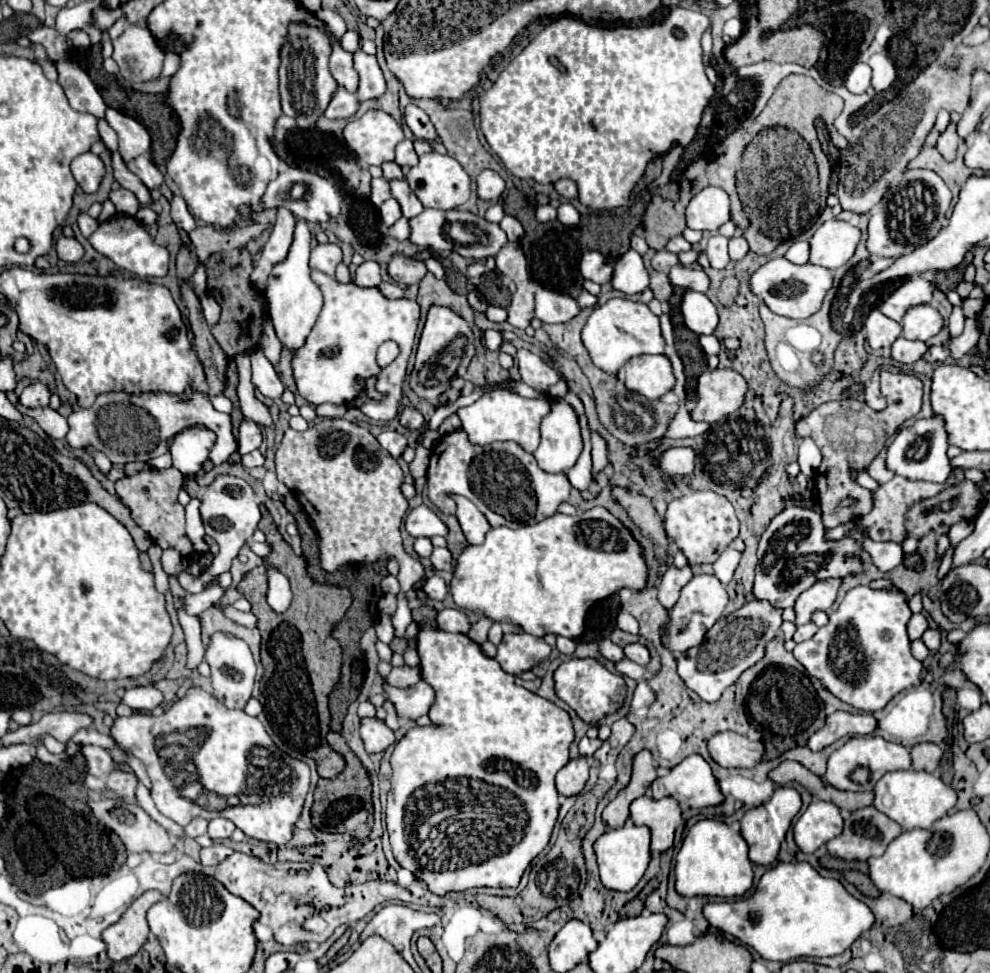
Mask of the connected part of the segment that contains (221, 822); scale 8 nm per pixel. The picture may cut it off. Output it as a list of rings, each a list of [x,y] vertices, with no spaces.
[[[218,817],[218,819],[212,819],[212,821],[210,821],[210,825],[208,825],[208,835],[210,835],[212,839],[218,839],[218,841],[220,841],[220,839],[228,839],[234,829],[236,829],[236,827],[234,827],[232,821]]]

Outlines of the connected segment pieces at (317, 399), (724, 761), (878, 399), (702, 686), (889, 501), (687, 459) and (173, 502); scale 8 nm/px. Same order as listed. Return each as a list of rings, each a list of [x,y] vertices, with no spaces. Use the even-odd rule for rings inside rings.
[[[312,271],[312,281],[320,287],[324,295],[322,313],[306,337],[302,349],[298,349],[292,357],[292,371],[298,385],[298,393],[312,405],[322,403],[350,403],[358,397],[364,387],[364,381],[370,375],[378,375],[376,389],[384,393],[384,401],[366,401],[364,415],[374,421],[390,421],[398,415],[400,399],[402,399],[402,383],[406,377],[408,357],[412,353],[420,307],[412,299],[386,299],[380,289],[358,287],[354,281],[338,283],[334,277]],[[384,341],[396,341],[400,347],[400,355],[396,361],[380,369],[376,363],[376,351]]]
[[[724,731],[708,741],[712,759],[722,767],[754,767],[764,753],[760,741],[750,741],[746,735]]]
[[[878,371],[872,375],[870,385],[864,389],[864,399],[866,399],[866,403],[868,403],[874,411],[882,411],[882,409],[886,407],[884,397],[882,397],[882,393],[880,393],[880,385],[878,385]]]
[[[750,601],[732,615],[722,617],[706,633],[704,641],[678,657],[678,675],[694,693],[704,701],[714,703],[720,699],[726,687],[738,681],[738,677],[764,657],[764,645],[774,639],[782,625],[782,609],[772,607],[768,601]]]
[[[896,475],[892,481],[880,485],[876,491],[872,491],[872,501],[874,507],[868,515],[864,515],[862,519],[858,519],[858,525],[864,529],[864,533],[872,539],[872,541],[894,541],[894,543],[902,543],[906,539],[906,529],[904,529],[904,515],[910,503],[934,497],[936,493],[940,493],[946,485],[954,485],[954,475],[950,477],[950,481],[938,485],[938,483],[928,483],[928,481],[912,481],[906,477]]]
[[[674,447],[662,455],[662,469],[674,477],[686,477],[694,471],[694,451],[690,447]]]
[[[174,467],[164,471],[142,469],[138,475],[124,477],[116,481],[116,495],[130,509],[132,519],[152,537],[156,545],[162,549],[174,547],[184,555],[192,555],[192,543],[184,531],[184,507],[178,503],[178,493],[182,487],[182,473]]]

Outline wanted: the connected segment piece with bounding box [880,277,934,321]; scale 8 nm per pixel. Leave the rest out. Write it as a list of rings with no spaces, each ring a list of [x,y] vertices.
[[[922,277],[908,279],[894,293],[890,293],[890,297],[880,305],[880,311],[894,321],[902,321],[902,317],[910,307],[930,303],[932,291],[934,291],[934,285],[930,281]]]

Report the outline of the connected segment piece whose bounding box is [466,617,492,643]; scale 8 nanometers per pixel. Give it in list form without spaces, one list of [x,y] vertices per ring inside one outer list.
[[[482,617],[478,623],[474,623],[474,625],[470,627],[470,631],[468,631],[466,635],[468,635],[472,641],[476,641],[476,643],[484,643],[490,625],[492,625],[492,621],[486,619],[486,617]]]

